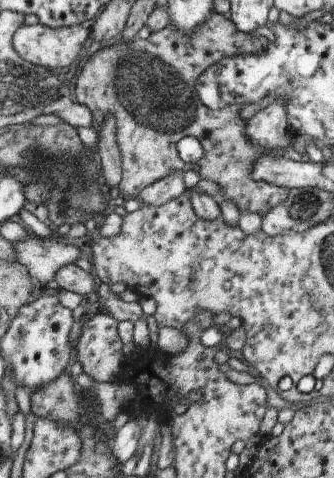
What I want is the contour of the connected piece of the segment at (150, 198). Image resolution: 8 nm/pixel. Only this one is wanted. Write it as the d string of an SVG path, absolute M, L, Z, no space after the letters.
M170 173L166 177L162 177L160 181L148 185L138 195L138 201L142 201L144 205L160 207L160 205L180 197L184 191L186 191L186 187L184 187L184 181L182 181L182 173Z

